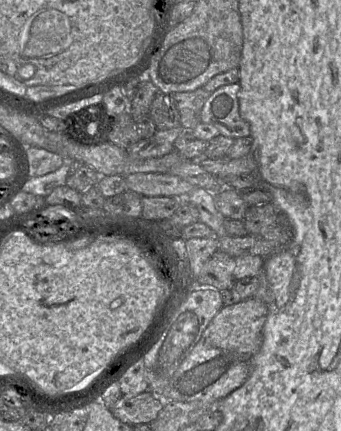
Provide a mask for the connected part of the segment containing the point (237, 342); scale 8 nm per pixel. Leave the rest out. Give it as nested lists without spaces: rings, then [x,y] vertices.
[[[257,298],[223,306],[200,340],[182,361],[162,393],[164,401],[215,403],[241,387],[250,373],[250,361],[260,350],[268,308]]]

